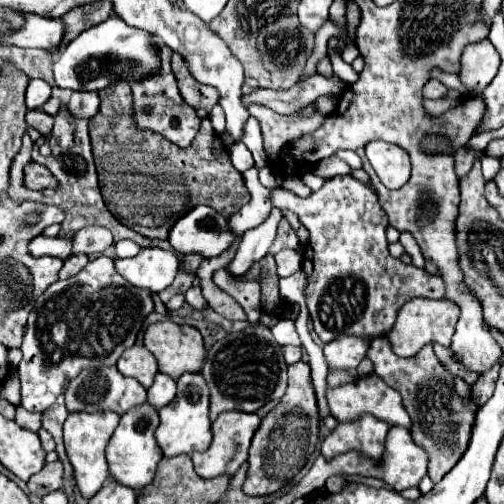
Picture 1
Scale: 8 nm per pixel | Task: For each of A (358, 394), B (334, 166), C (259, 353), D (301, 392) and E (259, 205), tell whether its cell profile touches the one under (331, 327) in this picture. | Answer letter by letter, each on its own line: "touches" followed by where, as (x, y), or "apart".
A: apart
B: touches (338, 175)
C: apart
D: apart
E: touches (271, 199)

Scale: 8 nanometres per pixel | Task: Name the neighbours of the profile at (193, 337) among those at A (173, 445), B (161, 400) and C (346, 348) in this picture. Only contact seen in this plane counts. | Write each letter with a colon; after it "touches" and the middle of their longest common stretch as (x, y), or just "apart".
A: touches (187, 372)
B: touches (167, 374)
C: apart

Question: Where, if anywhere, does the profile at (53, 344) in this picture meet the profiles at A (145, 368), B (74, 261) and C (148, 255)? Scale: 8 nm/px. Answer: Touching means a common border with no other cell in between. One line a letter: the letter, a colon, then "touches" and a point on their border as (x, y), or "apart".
A: touches (123, 352)
B: touches (77, 272)
C: touches (128, 280)

